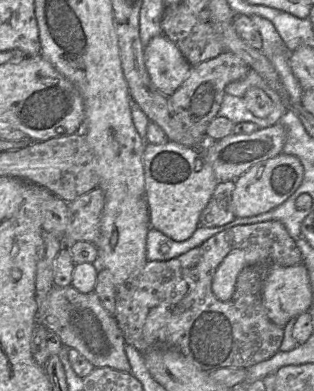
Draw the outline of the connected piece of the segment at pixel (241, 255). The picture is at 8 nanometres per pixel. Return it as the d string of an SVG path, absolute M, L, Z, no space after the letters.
M236 249L225 256L217 267L211 284L215 297L223 302L231 299L240 271L254 263L267 262L267 253L262 250Z

